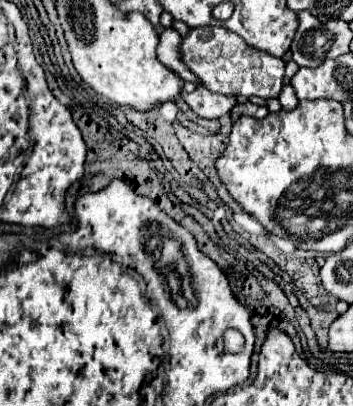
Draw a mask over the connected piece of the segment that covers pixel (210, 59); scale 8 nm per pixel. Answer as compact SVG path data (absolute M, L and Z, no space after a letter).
M191 29L191 33L181 43L181 53L187 67L197 73L203 85L215 93L223 95L257 95L263 99L277 97L283 87L285 63L269 53L261 53L261 49L253 49L245 45L241 37L229 33L225 29Z

